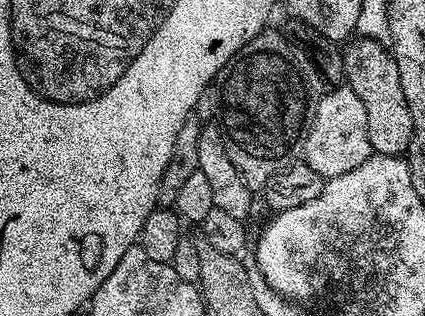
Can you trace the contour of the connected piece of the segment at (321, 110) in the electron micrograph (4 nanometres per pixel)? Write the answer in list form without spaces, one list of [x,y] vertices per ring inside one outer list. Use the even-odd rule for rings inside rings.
[[[335,86],[318,97],[313,108],[311,117],[311,128],[307,132],[307,141],[303,147],[302,159],[317,174],[321,174],[324,181],[337,178],[337,174],[349,174],[349,170],[357,170],[361,162],[365,162],[373,154],[369,142],[369,118],[365,118],[365,106],[361,106],[361,98],[353,94],[353,90],[346,86]]]

